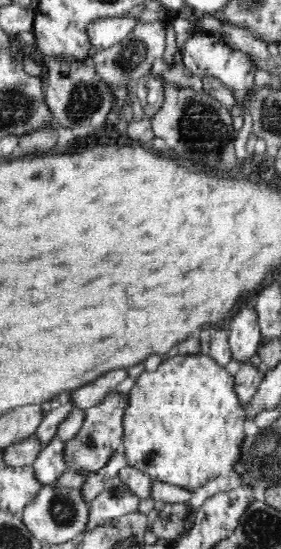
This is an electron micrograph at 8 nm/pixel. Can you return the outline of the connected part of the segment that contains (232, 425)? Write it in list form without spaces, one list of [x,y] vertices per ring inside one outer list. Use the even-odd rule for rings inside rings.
[[[177,352],[174,355],[167,357],[159,365],[155,372],[142,372],[138,378],[132,391],[126,395],[126,407],[123,417],[123,449],[124,457],[130,466],[140,469],[146,475],[149,475],[153,481],[158,480],[164,483],[178,485],[191,491],[192,493],[202,487],[206,481],[216,479],[218,475],[226,473],[232,469],[232,465],[236,463],[236,459],[240,457],[240,445],[244,437],[244,428],[246,427],[246,411],[240,406],[237,394],[234,390],[234,376],[226,371],[225,366],[221,366],[214,361],[209,355]]]

